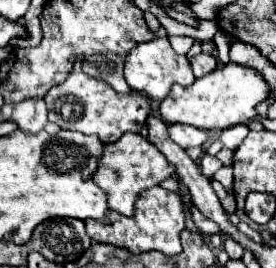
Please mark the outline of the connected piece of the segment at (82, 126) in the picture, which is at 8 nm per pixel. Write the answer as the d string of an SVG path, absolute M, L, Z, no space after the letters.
M75 62L69 78L51 88L45 96L49 108L49 120L59 124L63 130L79 130L83 134L95 134L105 144L117 142L125 132L139 132L145 126L145 120L151 112L151 100L141 92L115 92L107 82L87 76L81 70L81 62Z

